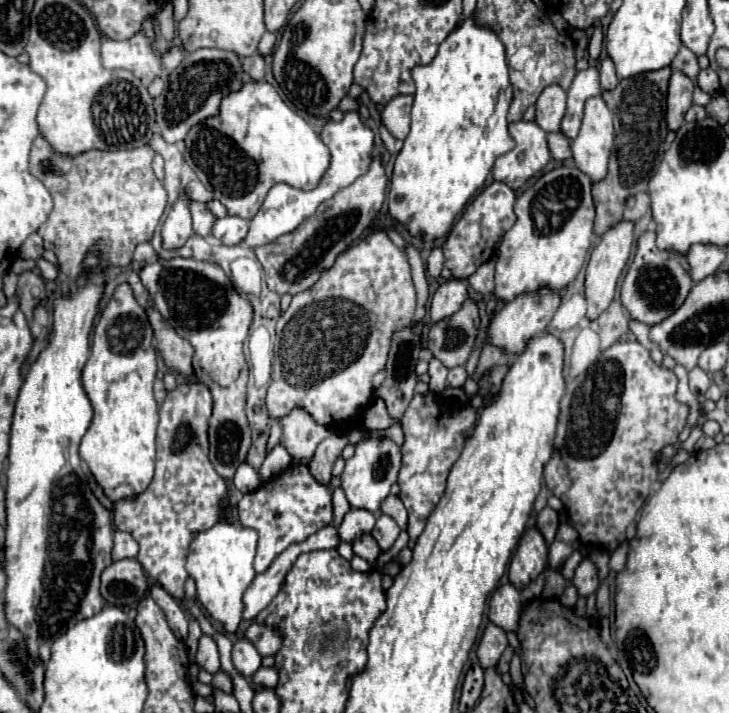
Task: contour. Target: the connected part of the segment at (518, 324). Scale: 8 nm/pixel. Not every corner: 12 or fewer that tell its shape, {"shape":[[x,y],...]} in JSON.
{"shape":[[562,290],[522,294],[494,312],[488,344],[524,352],[560,306]]}

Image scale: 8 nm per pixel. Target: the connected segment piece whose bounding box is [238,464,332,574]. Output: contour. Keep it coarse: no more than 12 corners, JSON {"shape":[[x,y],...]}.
{"shape":[[306,464],[244,494],[260,574],[332,522],[332,490]]}

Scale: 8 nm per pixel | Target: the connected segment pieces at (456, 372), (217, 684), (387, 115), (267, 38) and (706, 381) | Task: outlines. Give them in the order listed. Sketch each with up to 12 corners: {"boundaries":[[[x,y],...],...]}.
{"boundaries":[[[464,366],[452,368],[446,378],[448,386],[460,388],[466,380]],[[222,670],[214,674],[212,686],[232,694],[232,680]],[[396,96],[382,124],[398,140],[408,136],[412,96]],[[264,32],[258,54],[260,56],[270,54],[276,36],[272,32]],[[702,368],[690,372],[690,388],[704,394],[710,384]]]}

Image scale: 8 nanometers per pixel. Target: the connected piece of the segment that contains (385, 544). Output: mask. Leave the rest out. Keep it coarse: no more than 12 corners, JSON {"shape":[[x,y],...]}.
{"shape":[[380,514],[372,536],[380,548],[392,548],[400,528],[390,516]]}

